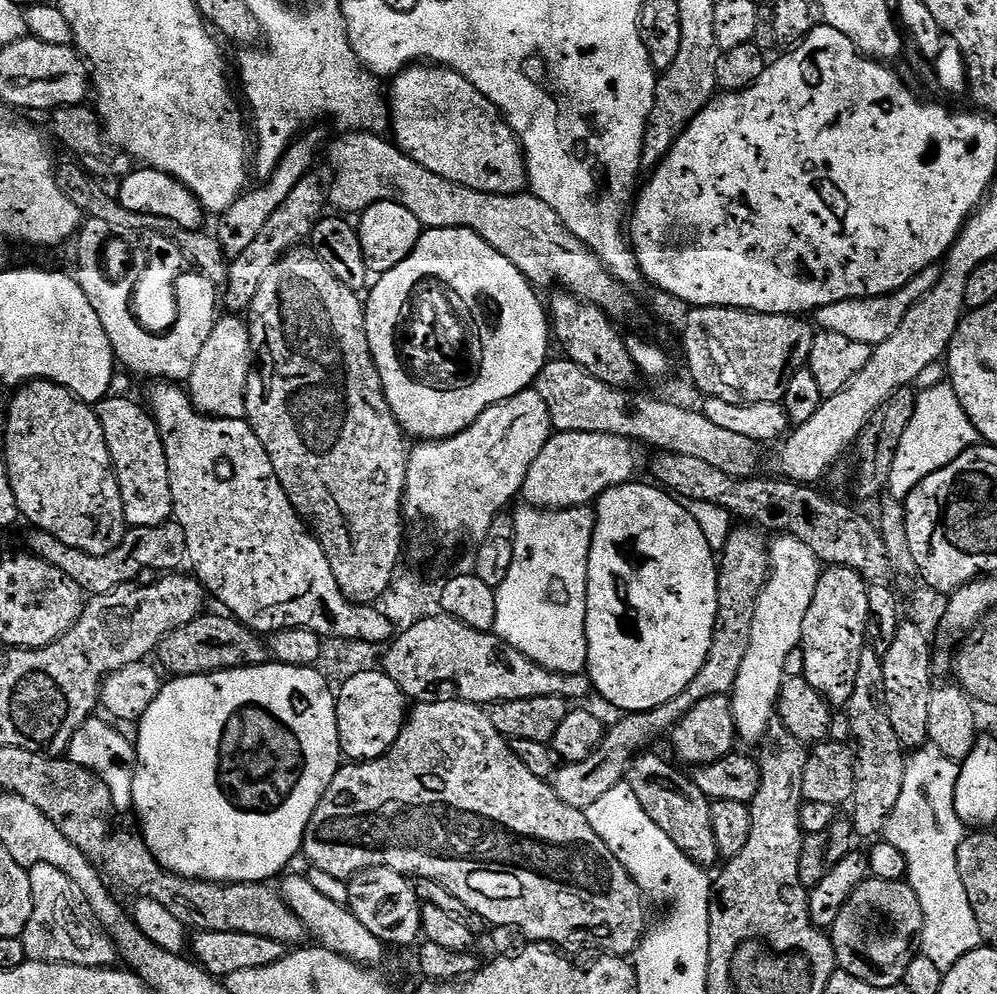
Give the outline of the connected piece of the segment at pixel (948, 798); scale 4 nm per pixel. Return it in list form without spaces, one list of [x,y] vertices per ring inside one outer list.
[[[925,746],[915,749],[904,761],[904,778],[902,794],[898,794],[898,803],[890,810],[890,818],[882,833],[883,839],[890,846],[902,850],[906,858],[908,874],[906,883],[918,894],[918,902],[924,915],[924,932],[920,935],[922,955],[930,958],[934,966],[949,969],[966,954],[981,947],[978,918],[974,918],[974,910],[970,906],[970,898],[966,898],[966,886],[962,886],[962,874],[958,874],[958,846],[964,841],[966,829],[958,818],[958,810],[954,810],[954,790],[958,782],[960,764],[946,758],[937,748]]]

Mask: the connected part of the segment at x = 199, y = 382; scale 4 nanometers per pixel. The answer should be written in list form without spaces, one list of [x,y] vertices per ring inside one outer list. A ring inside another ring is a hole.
[[[224,314],[217,319],[186,381],[186,391],[193,404],[204,415],[218,420],[243,420],[248,414],[248,380],[250,384],[254,376],[254,345],[249,325],[240,320],[243,319],[236,314]]]

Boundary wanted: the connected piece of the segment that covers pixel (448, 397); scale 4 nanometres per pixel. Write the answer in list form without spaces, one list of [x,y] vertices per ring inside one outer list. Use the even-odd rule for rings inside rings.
[[[429,228],[429,229],[427,229],[427,231],[425,231],[425,233],[424,233],[424,235],[423,235],[423,236],[421,236],[421,237],[420,237],[420,241],[419,241],[419,242],[418,242],[418,246],[417,246],[417,247],[416,247],[416,248],[415,248],[415,249],[414,249],[414,250],[413,250],[413,251],[412,251],[412,253],[410,253],[410,255],[408,255],[408,256],[407,256],[407,257],[406,257],[406,258],[405,258],[405,259],[404,259],[404,260],[403,260],[403,262],[402,262],[402,263],[401,263],[401,264],[400,264],[400,265],[399,265],[399,266],[397,266],[397,268],[395,268],[395,270],[393,270],[393,271],[392,271],[392,272],[385,272],[385,273],[383,273],[383,275],[381,275],[381,276],[380,276],[380,277],[379,277],[379,279],[377,279],[377,280],[380,280],[380,281],[378,281],[378,282],[377,282],[377,284],[376,284],[376,289],[374,289],[374,290],[373,290],[373,292],[372,292],[372,297],[370,297],[370,298],[369,298],[369,300],[366,300],[366,311],[365,311],[365,314],[364,314],[364,325],[365,325],[365,326],[366,326],[366,328],[367,328],[367,334],[368,334],[368,345],[369,345],[369,346],[370,346],[370,348],[371,348],[371,350],[372,350],[372,356],[373,356],[373,357],[374,357],[374,358],[375,358],[375,362],[376,362],[376,368],[377,368],[377,369],[379,369],[379,371],[380,371],[380,380],[381,380],[381,381],[382,381],[382,382],[383,382],[383,386],[384,386],[384,392],[385,392],[385,393],[386,393],[386,394],[387,394],[387,398],[388,398],[388,404],[389,404],[389,405],[391,405],[391,407],[392,407],[392,412],[393,412],[393,413],[395,413],[395,415],[396,415],[396,421],[398,421],[398,422],[399,422],[399,424],[400,424],[400,427],[401,427],[401,428],[403,428],[403,429],[404,429],[404,431],[405,431],[405,433],[407,433],[407,435],[408,435],[408,436],[409,436],[409,437],[412,437],[412,436],[420,436],[420,437],[416,437],[416,438],[419,438],[419,439],[420,439],[420,440],[421,440],[421,441],[424,441],[424,442],[443,442],[443,441],[445,441],[445,440],[447,440],[447,439],[448,439],[448,438],[449,438],[449,437],[451,437],[451,436],[457,436],[457,434],[459,434],[459,432],[465,432],[465,431],[466,431],[466,429],[467,429],[467,428],[468,428],[468,427],[470,427],[470,426],[471,426],[471,425],[472,425],[472,424],[473,424],[473,423],[474,423],[474,422],[475,422],[475,420],[477,420],[477,419],[478,419],[478,417],[479,417],[479,416],[481,416],[481,415],[482,415],[482,413],[484,413],[484,412],[485,412],[485,411],[486,411],[486,410],[487,410],[487,409],[488,409],[488,408],[490,408],[490,407],[492,407],[492,405],[494,405],[494,404],[500,404],[500,403],[501,403],[501,402],[502,402],[502,401],[504,401],[504,400],[509,400],[509,399],[510,399],[510,397],[511,397],[511,396],[516,396],[516,395],[518,395],[518,393],[519,393],[519,392],[526,392],[526,391],[529,391],[529,389],[531,389],[531,388],[532,388],[532,387],[533,387],[533,385],[535,385],[535,382],[536,382],[536,379],[537,379],[537,378],[539,378],[539,377],[540,377],[540,375],[541,375],[541,374],[542,374],[542,373],[543,373],[543,370],[544,370],[544,365],[545,365],[545,364],[547,364],[547,363],[549,363],[549,360],[550,360],[550,356],[548,356],[548,340],[549,340],[549,344],[550,344],[550,316],[549,316],[549,313],[548,313],[548,312],[547,312],[547,311],[546,311],[546,308],[545,308],[545,305],[544,305],[544,308],[543,308],[543,306],[542,306],[542,305],[540,305],[540,300],[539,300],[539,298],[538,298],[538,297],[536,297],[536,295],[538,295],[538,292],[537,292],[537,289],[536,289],[536,288],[535,288],[535,287],[534,287],[534,286],[533,286],[533,285],[532,285],[532,283],[531,283],[531,282],[530,282],[530,281],[528,281],[528,280],[527,280],[527,278],[526,278],[526,277],[524,277],[524,275],[523,275],[523,274],[522,274],[522,270],[518,270],[518,266],[514,266],[514,262],[510,262],[510,258],[506,258],[506,257],[505,257],[505,256],[504,256],[504,255],[502,255],[502,253],[500,253],[500,252],[499,252],[499,251],[498,251],[498,250],[496,250],[496,249],[495,249],[495,248],[494,248],[494,246],[490,246],[490,242],[486,242],[486,241],[485,241],[485,240],[484,240],[484,239],[482,239],[482,237],[481,237],[481,236],[479,236],[479,235],[478,235],[478,234],[474,234],[474,230],[470,230],[470,229],[469,229],[469,228]],[[420,276],[444,276],[444,280],[448,280],[448,282],[442,282],[442,286],[424,286],[424,284],[418,284],[418,282],[416,282],[416,280],[420,280]],[[448,284],[456,284],[456,285],[457,285],[457,286],[462,286],[462,287],[463,287],[463,288],[466,288],[466,289],[468,289],[468,291],[469,291],[469,292],[471,292],[471,293],[475,293],[475,295],[476,295],[476,298],[477,298],[477,300],[478,300],[478,303],[479,303],[479,305],[483,305],[483,309],[485,309],[485,310],[486,310],[486,311],[487,311],[487,313],[489,313],[489,314],[490,314],[490,315],[491,315],[491,323],[490,323],[490,326],[489,326],[489,327],[487,327],[487,331],[484,331],[484,332],[483,332],[483,339],[482,339],[482,344],[481,344],[481,346],[480,346],[480,348],[479,348],[479,349],[478,349],[478,354],[479,354],[479,355],[480,355],[480,357],[481,357],[481,358],[482,358],[482,366],[474,366],[474,365],[473,365],[473,364],[471,364],[471,363],[470,363],[470,362],[424,362],[424,361],[427,361],[427,360],[428,360],[428,347],[426,347],[426,337],[427,337],[427,336],[428,336],[428,335],[427,335],[427,334],[426,334],[426,330],[430,330],[430,326],[424,326],[424,324],[422,324],[422,322],[418,322],[418,312],[422,312],[422,308],[428,308],[428,310],[440,310],[440,314],[442,314],[442,316],[440,316],[440,318],[446,318],[446,322],[452,322],[452,324],[454,324],[454,320],[458,320],[458,318],[452,318],[452,314],[450,314],[450,310],[454,310],[454,294],[450,294],[450,286],[448,286]]]

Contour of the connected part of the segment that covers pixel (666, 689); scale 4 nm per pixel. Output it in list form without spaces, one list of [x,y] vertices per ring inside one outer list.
[[[629,482],[620,484],[617,488],[608,488],[600,496],[600,499],[595,501],[594,515],[596,525],[594,526],[594,534],[592,535],[592,546],[590,556],[590,570],[588,571],[588,609],[586,610],[586,642],[588,643],[588,666],[586,675],[590,681],[594,692],[597,692],[602,699],[608,704],[613,704],[620,711],[620,714],[645,713],[652,712],[655,708],[661,708],[666,702],[670,702],[674,698],[678,698],[678,694],[682,694],[690,686],[690,682],[694,682],[694,678],[702,670],[702,666],[706,662],[706,658],[710,654],[710,646],[712,639],[716,633],[716,621],[720,618],[720,607],[718,606],[718,582],[720,581],[720,573],[718,571],[718,556],[717,553],[712,553],[712,544],[708,541],[708,536],[704,533],[705,525],[697,520],[691,511],[688,512],[683,508],[685,505],[673,493],[657,486],[655,483],[647,482],[648,484],[636,484],[637,482]]]

